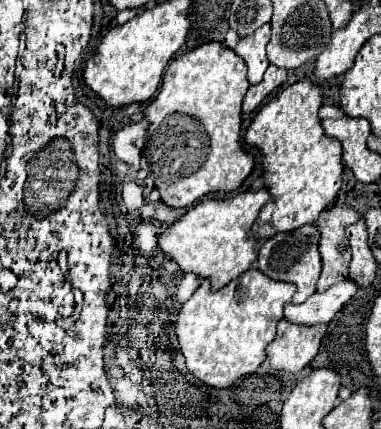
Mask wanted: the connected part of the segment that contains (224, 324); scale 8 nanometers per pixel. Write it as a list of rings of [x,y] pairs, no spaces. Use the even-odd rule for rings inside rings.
[[[249,268],[239,278],[231,280],[225,288],[217,292],[211,292],[209,284],[201,282],[195,294],[181,306],[179,316],[175,320],[175,334],[179,340],[179,350],[185,356],[187,370],[197,380],[213,388],[229,388],[237,378],[253,374],[265,360],[265,348],[273,342],[275,328],[283,318],[283,306],[291,302],[293,294],[295,294],[293,284],[265,278],[265,274],[261,274],[255,268]]]

